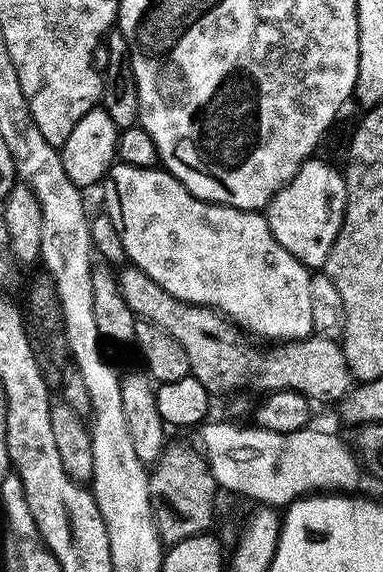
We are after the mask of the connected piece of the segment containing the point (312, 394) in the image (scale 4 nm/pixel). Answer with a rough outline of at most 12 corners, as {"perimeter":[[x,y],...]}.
{"perimeter":[[131,264],[134,318],[187,351],[210,395],[290,389],[337,403],[354,379],[334,338],[260,349],[216,309]]}

